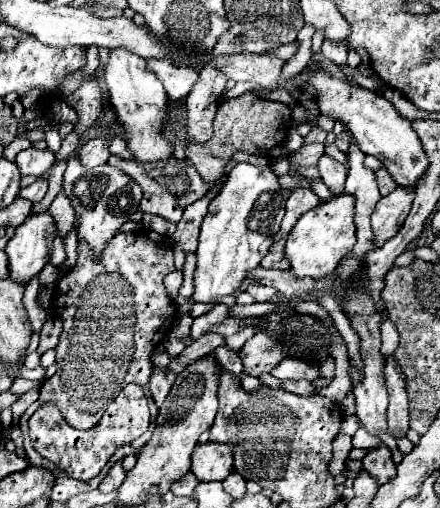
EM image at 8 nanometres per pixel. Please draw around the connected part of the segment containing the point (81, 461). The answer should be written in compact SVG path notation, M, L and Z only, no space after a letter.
M128 384L120 392L120 396L106 408L100 422L89 430L72 428L52 402L44 402L30 418L30 440L34 448L42 452L44 458L56 462L72 478L90 480L106 466L106 462L116 452L116 448L142 436L148 424L150 424L150 414L148 414L148 400L144 390L138 384Z

